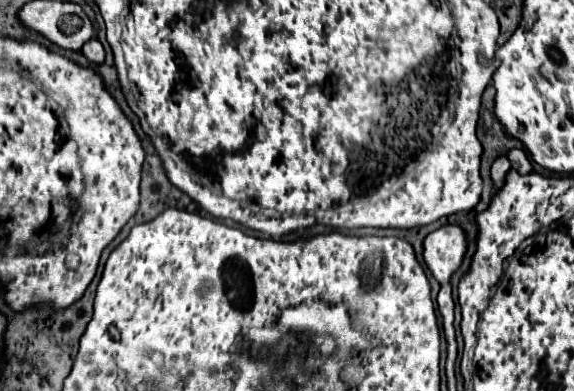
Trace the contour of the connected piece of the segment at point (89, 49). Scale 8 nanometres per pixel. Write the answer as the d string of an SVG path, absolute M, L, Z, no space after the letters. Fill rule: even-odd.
M91 39L83 49L83 55L91 61L91 63L103 63L105 61L105 49L97 39Z

